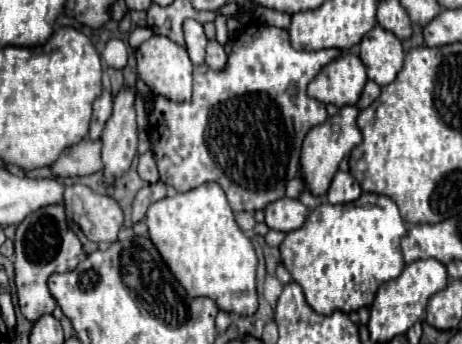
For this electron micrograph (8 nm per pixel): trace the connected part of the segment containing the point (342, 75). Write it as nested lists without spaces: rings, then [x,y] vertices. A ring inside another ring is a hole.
[[[342,52],[308,84],[308,96],[338,108],[354,106],[366,82],[368,78],[358,54]]]

